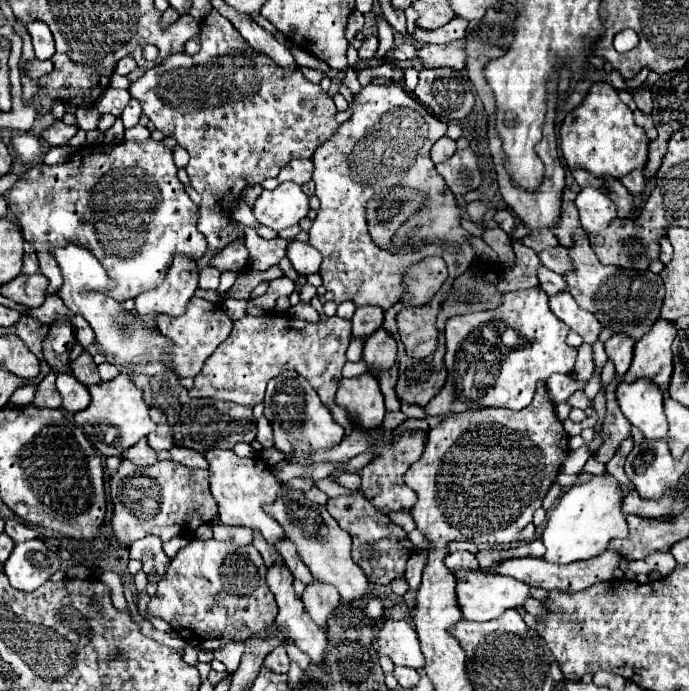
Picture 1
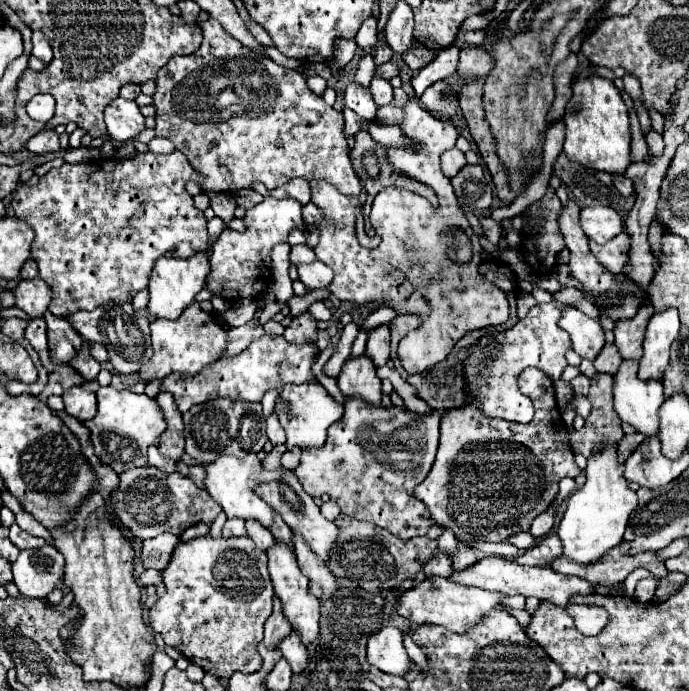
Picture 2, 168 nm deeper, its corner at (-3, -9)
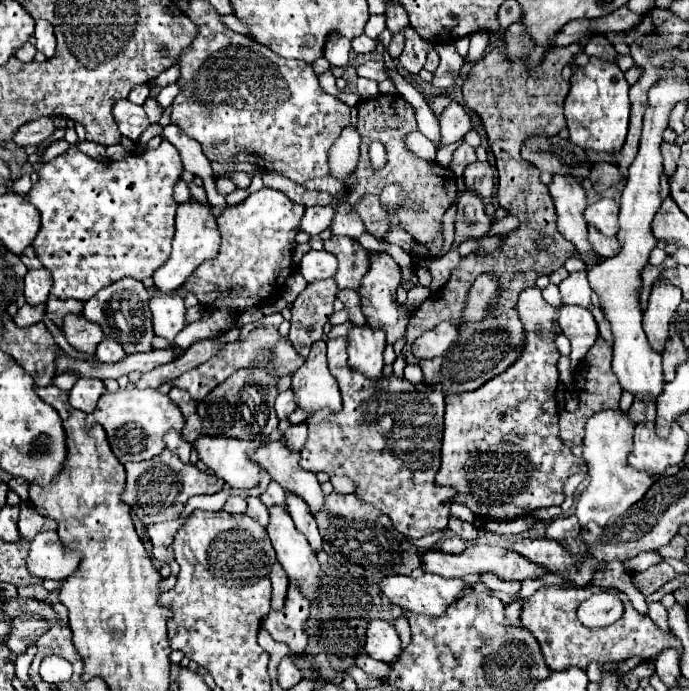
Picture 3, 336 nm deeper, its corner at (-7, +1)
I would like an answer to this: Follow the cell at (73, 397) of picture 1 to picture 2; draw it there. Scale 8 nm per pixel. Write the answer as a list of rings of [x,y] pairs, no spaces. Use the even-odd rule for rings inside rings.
[[[74,386],[72,390],[66,390],[62,394],[62,400],[66,406],[64,408],[66,414],[78,418],[80,422],[86,422],[96,416],[96,394],[94,392],[88,392],[80,386]]]

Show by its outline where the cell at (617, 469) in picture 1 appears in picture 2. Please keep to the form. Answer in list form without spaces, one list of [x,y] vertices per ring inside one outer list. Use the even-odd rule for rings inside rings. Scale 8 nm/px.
[[[634,432],[634,434],[624,434],[624,438],[618,442],[618,454],[620,454],[620,462],[624,462],[630,454],[632,454],[632,450],[644,440],[646,436],[644,434],[640,434],[640,432]]]

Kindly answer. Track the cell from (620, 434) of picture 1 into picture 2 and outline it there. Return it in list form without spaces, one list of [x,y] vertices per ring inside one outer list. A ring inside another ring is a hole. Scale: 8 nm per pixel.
[[[596,374],[596,380],[590,384],[588,400],[592,402],[592,410],[586,418],[582,430],[568,428],[570,448],[574,454],[592,456],[602,446],[602,440],[620,442],[624,436],[620,428],[620,418],[612,406],[612,376],[610,374]]]

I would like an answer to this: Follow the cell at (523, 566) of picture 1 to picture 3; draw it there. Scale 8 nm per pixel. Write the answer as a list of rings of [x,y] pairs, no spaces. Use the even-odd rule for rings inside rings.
[[[470,544],[462,554],[450,556],[444,554],[440,550],[430,550],[424,554],[422,558],[424,570],[432,572],[432,574],[440,574],[442,578],[462,578],[468,574],[484,574],[484,572],[492,572],[494,576],[498,576],[500,580],[526,580],[526,578],[542,578],[544,574],[548,574],[548,570],[544,570],[544,566],[540,564],[532,564],[532,560],[520,556],[514,550],[508,548],[500,548],[500,546],[488,546],[488,544]]]

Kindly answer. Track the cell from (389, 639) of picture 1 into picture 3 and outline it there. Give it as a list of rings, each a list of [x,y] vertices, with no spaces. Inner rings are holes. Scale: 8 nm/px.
[[[372,620],[366,630],[366,652],[376,660],[394,664],[402,652],[400,636],[392,622]]]

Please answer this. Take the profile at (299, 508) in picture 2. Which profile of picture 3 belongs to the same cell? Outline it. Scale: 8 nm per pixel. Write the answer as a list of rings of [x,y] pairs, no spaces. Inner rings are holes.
[[[270,442],[258,448],[252,460],[256,460],[256,464],[264,468],[270,474],[270,478],[278,482],[286,492],[304,498],[312,514],[324,508],[324,492],[320,488],[320,482],[316,474],[300,468],[298,452],[292,452],[282,442]]]

